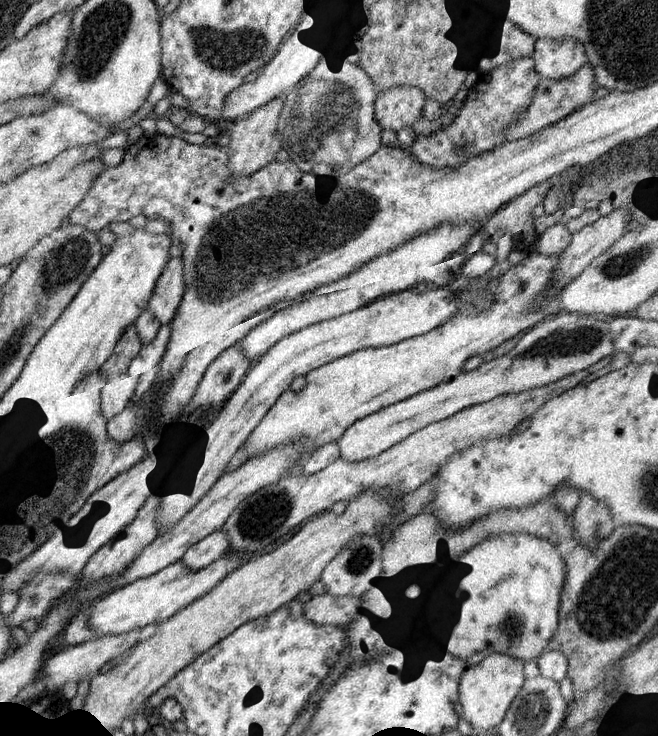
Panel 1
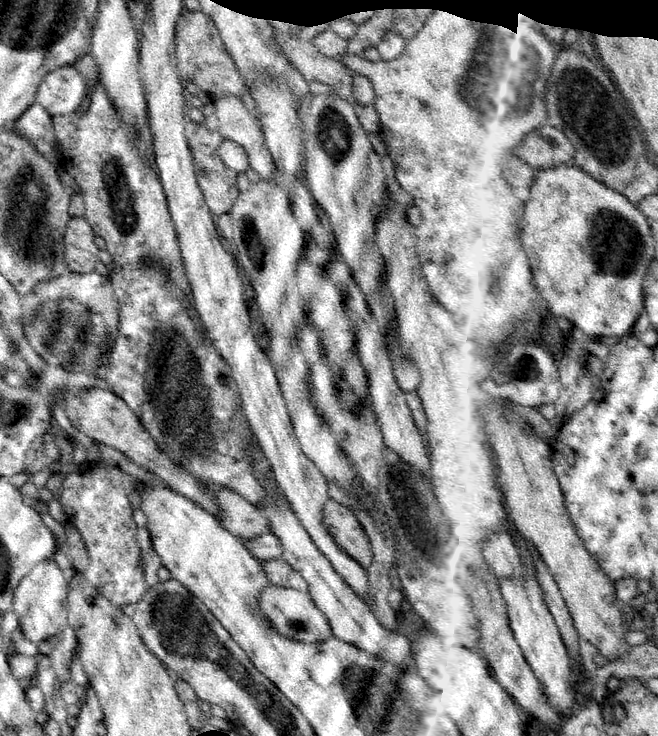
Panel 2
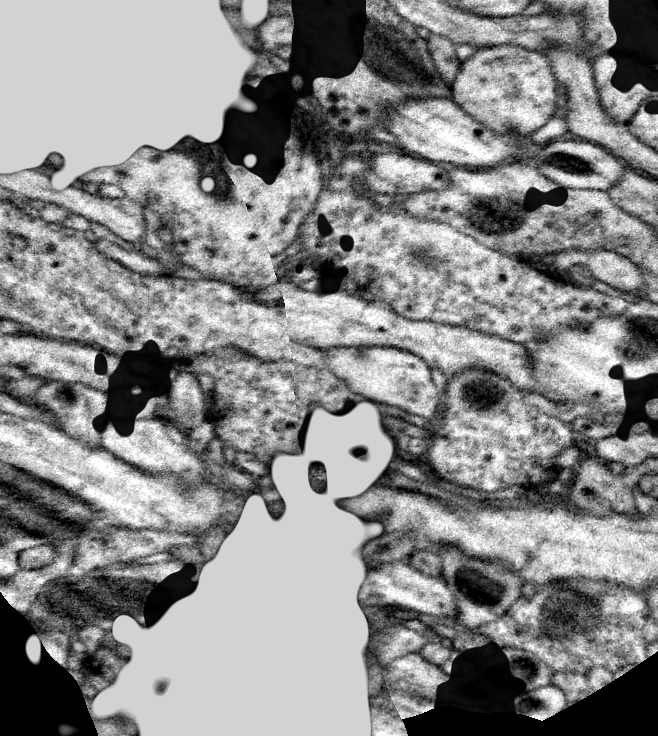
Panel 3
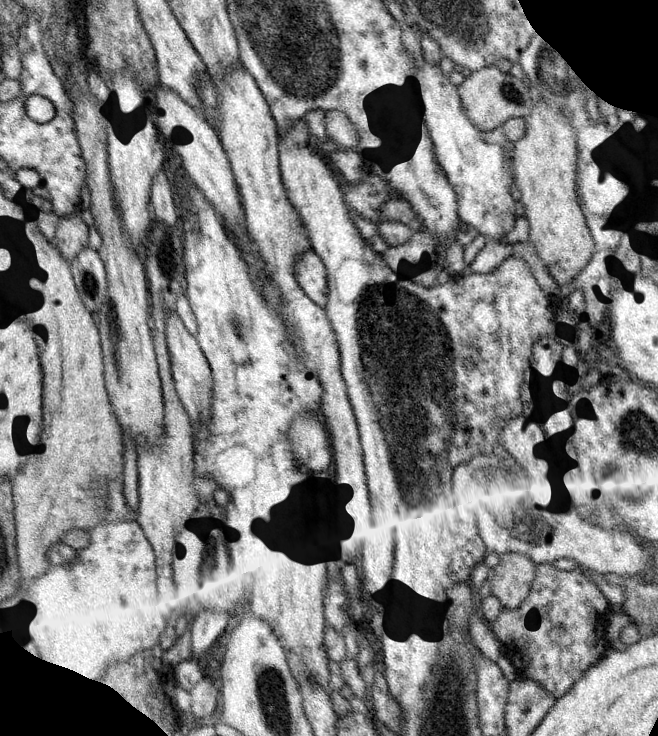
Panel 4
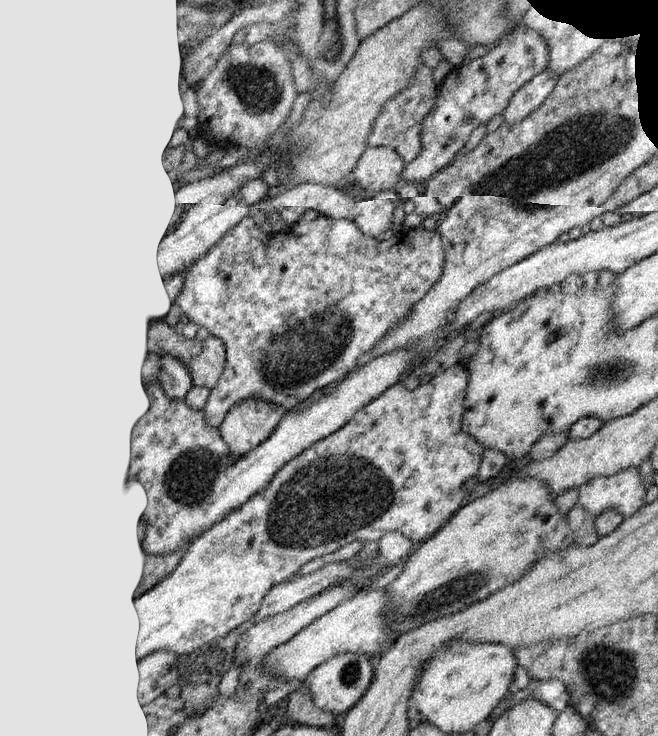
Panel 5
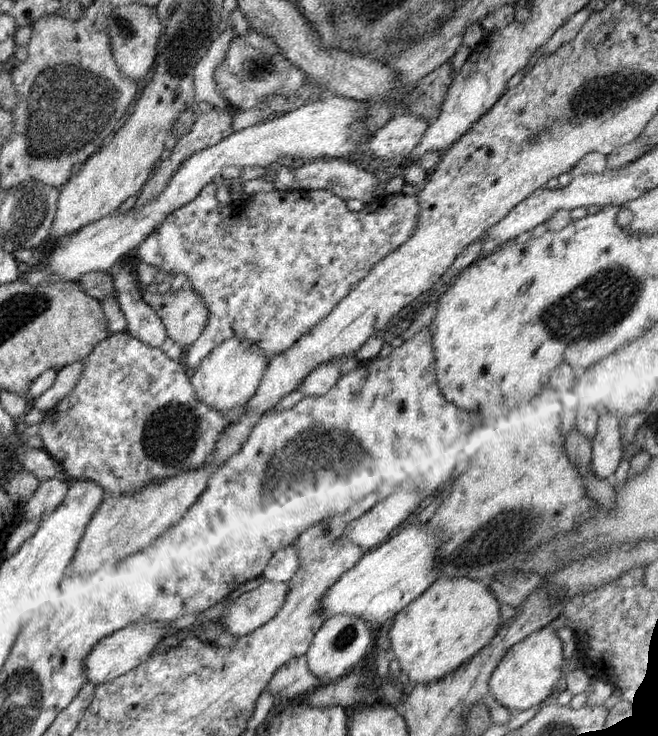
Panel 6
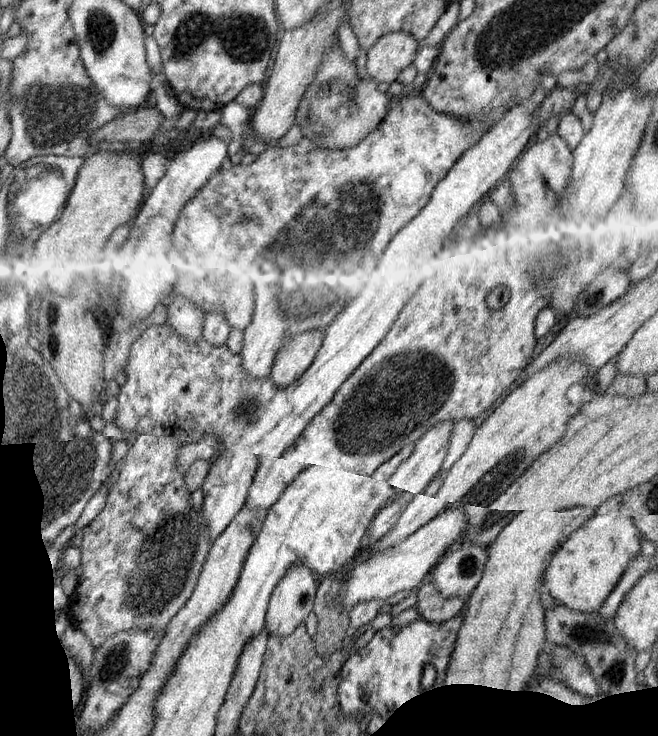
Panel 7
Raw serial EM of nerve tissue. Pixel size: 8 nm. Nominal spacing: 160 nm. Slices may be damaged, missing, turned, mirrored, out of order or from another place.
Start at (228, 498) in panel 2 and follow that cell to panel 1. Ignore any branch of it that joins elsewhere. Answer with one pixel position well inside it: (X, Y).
(168, 293)

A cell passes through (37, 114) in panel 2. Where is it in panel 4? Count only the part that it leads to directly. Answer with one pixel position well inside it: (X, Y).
(527, 705)

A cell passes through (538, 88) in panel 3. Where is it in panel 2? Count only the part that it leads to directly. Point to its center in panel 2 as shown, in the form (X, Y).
(590, 249)

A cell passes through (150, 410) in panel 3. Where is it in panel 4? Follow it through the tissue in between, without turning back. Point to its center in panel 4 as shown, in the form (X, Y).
(512, 576)

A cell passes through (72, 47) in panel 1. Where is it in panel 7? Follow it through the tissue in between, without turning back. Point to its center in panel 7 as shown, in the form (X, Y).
(108, 32)

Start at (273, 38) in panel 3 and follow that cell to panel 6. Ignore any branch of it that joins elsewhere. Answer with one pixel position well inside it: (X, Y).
(607, 446)

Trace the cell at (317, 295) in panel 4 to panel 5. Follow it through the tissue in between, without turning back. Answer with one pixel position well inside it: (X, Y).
(250, 422)

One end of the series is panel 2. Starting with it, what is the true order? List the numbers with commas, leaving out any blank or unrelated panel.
2, 1, 4, 7, 5, 6, 3

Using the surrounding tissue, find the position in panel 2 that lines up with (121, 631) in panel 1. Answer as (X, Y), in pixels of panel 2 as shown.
(557, 630)

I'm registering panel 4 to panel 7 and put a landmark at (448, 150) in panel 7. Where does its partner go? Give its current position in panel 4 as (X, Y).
(412, 544)

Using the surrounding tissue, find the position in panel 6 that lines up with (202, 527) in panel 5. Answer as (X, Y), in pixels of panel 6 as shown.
(187, 491)

